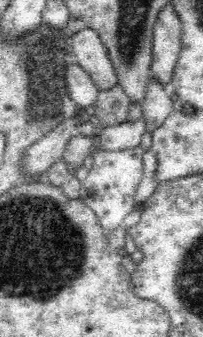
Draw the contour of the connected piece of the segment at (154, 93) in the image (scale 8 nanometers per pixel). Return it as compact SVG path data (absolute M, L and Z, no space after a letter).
M154 77L149 80L142 104L142 118L146 121L146 131L153 132L170 116L173 102L171 89L158 83Z

